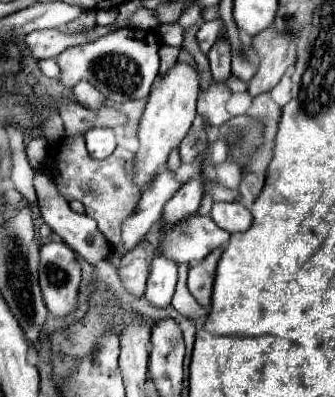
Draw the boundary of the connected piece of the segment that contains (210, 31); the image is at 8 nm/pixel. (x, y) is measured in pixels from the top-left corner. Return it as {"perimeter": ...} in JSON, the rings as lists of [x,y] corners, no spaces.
{"perimeter":[[[210,20],[210,22],[204,22],[202,28],[198,30],[196,38],[198,38],[198,44],[200,44],[200,50],[204,54],[210,52],[212,44],[216,44],[220,38],[224,38],[226,34],[226,26],[222,20]]]}

